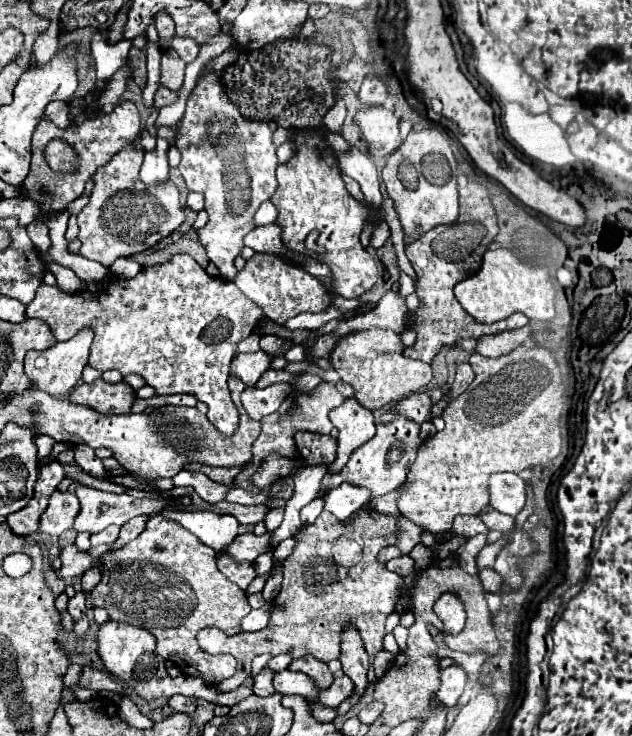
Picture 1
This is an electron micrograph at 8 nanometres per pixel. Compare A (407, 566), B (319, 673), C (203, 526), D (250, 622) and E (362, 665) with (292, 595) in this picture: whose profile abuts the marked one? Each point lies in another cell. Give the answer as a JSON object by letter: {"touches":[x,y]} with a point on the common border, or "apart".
{"A":{"touches":[392,571]},"B":{"touches":[311,655]},"C":"apart","D":{"touches":[264,625]},"E":{"touches":[362,641]}}

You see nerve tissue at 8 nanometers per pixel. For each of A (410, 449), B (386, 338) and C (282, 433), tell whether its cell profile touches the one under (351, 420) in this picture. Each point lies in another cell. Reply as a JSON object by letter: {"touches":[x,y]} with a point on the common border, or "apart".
{"A":{"touches":[355,450]},"B":{"touches":[361,404]},"C":{"touches":[331,410]}}

